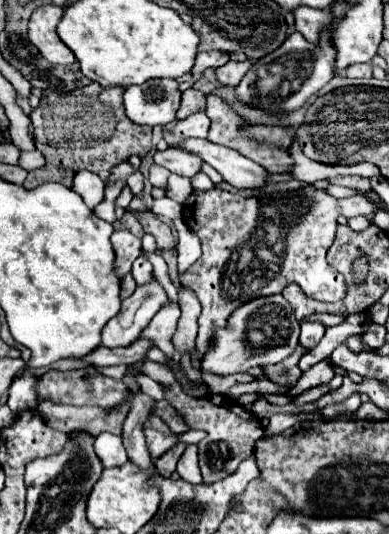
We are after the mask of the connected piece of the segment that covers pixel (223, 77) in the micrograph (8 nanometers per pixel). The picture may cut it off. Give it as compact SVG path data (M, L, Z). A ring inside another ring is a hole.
M229 60L225 66L217 68L217 78L221 84L227 84L227 86L237 86L237 82L247 74L247 70L253 66L251 60L245 60L245 62L233 62Z

